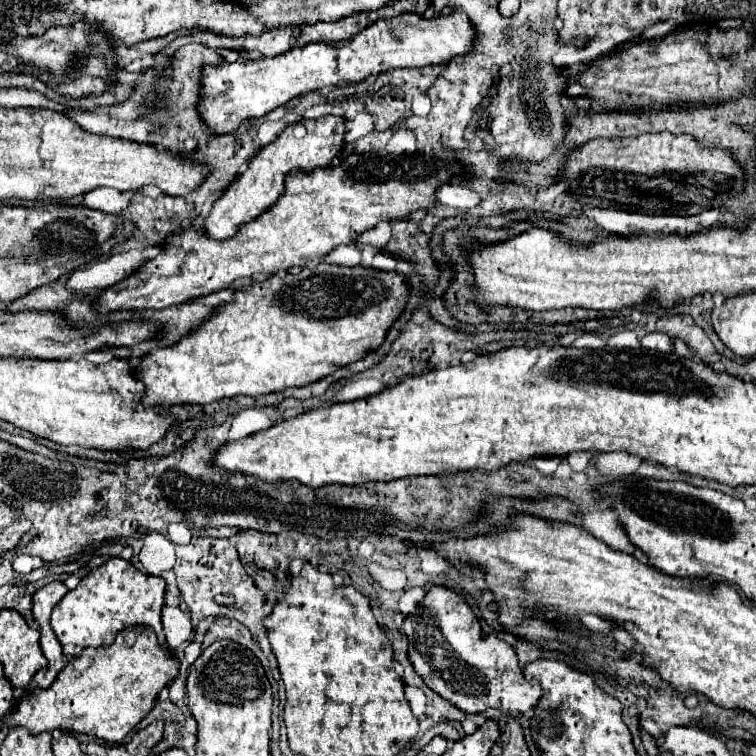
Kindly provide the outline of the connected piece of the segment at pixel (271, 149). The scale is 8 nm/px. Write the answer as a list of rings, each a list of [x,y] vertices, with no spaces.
[[[322,116],[316,120],[302,118],[290,126],[268,146],[264,146],[246,166],[246,170],[224,190],[224,194],[214,202],[210,214],[204,220],[204,232],[212,240],[224,240],[234,236],[240,226],[256,220],[264,210],[272,208],[272,204],[284,194],[284,178],[292,170],[312,172],[314,168],[330,166],[334,156],[340,156],[344,148],[344,118],[340,116]]]

